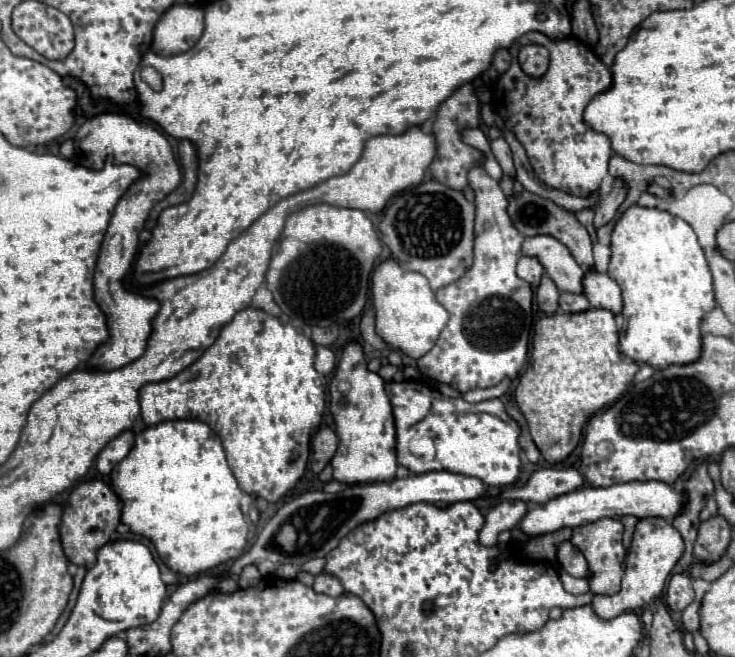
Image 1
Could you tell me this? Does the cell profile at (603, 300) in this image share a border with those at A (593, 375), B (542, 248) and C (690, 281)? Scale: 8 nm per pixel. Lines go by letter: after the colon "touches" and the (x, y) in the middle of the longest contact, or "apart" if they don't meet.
A: touches (607, 309)
B: touches (582, 282)
C: touches (620, 291)

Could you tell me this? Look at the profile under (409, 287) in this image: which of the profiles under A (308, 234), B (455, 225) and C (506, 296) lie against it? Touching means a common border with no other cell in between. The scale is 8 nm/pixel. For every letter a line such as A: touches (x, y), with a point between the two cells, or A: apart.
A: touches (369, 281)
B: touches (413, 271)
C: touches (442, 329)

